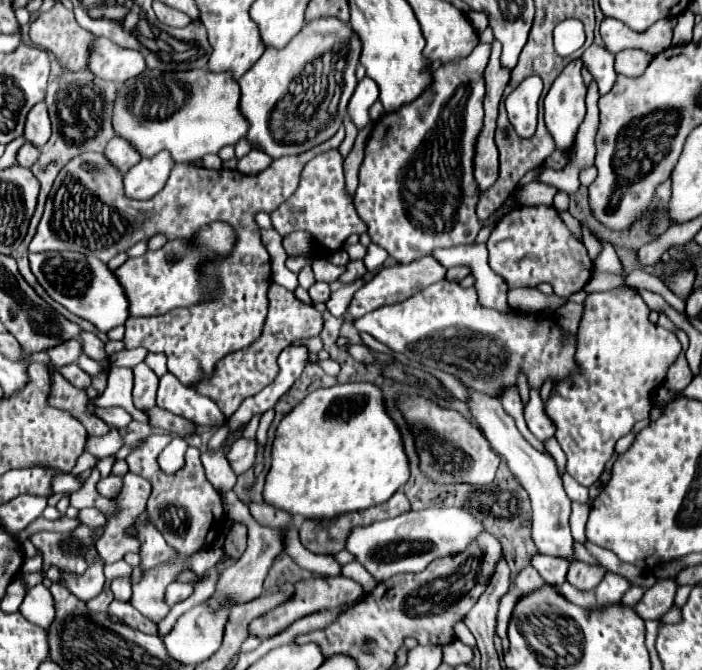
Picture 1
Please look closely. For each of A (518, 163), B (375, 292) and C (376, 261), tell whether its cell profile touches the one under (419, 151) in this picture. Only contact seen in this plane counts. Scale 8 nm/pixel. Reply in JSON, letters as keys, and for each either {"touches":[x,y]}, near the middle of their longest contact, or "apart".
{"A":{"touches":[476,208]},"B":{"touches":[414,260]},"C":{"touches":[381,247]}}

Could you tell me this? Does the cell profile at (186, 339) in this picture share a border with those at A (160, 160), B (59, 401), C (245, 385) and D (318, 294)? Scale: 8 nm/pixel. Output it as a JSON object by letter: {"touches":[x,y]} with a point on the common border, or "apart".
{"A":{"touches":[148,197]},"B":"apart","C":{"touches":[245,346]},"D":"apart"}

